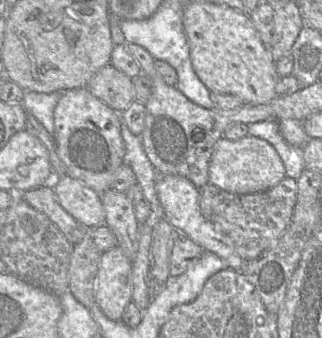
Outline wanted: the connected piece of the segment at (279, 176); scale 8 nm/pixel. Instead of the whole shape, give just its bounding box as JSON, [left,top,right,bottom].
[209,135,286,195]

